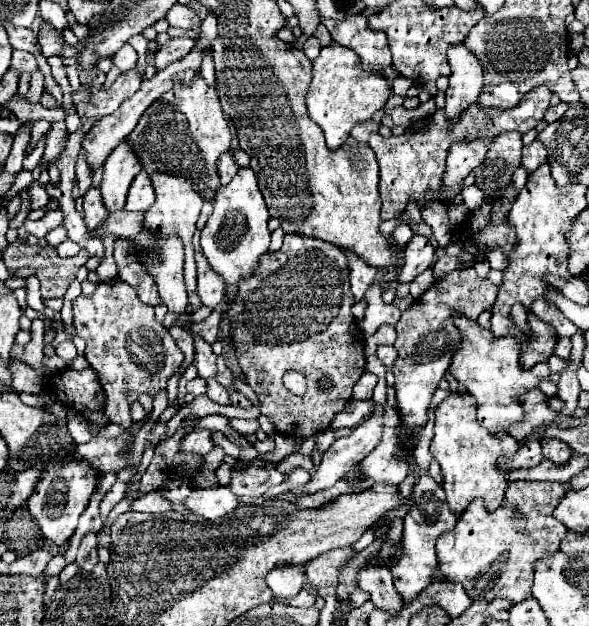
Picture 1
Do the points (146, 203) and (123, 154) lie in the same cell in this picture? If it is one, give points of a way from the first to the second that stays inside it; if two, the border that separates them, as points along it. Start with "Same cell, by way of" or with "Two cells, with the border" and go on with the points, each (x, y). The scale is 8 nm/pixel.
Two cells, with the border (124, 208), (128, 196), (128, 191), (130, 190), (130, 187), (132, 186), (134, 179), (143, 170)

